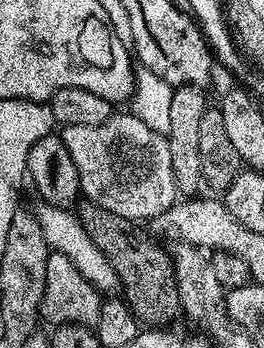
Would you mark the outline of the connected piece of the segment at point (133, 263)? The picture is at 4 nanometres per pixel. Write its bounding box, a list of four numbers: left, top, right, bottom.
[75,201,182,328]

